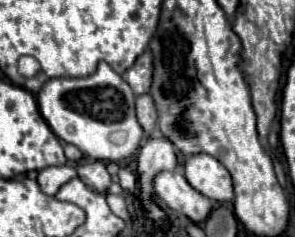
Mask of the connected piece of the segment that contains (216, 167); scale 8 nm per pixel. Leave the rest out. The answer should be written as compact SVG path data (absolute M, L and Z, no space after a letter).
M206 153L190 155L184 165L184 177L196 191L200 191L212 201L224 203L234 199L230 173L212 155L206 155Z

